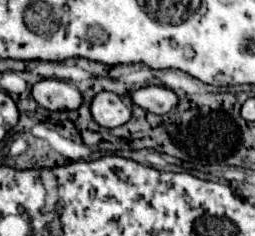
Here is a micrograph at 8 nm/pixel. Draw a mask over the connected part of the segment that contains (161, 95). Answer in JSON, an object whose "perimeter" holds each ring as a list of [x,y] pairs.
{"perimeter":[[[144,86],[128,92],[132,102],[152,114],[166,114],[178,104],[178,96],[164,86]]]}

